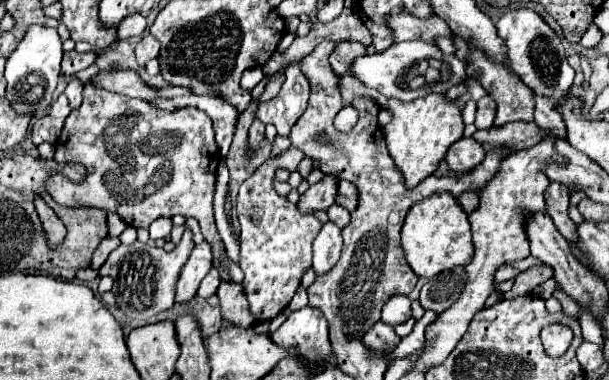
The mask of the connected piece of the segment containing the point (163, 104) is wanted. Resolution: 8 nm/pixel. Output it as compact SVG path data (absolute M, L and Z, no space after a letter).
M189 94L189 96L171 98L171 100L153 98L153 100L149 100L149 104L157 106L159 110L179 110L179 108L193 106L193 108L199 108L199 110L207 112L209 118L213 120L219 152L221 152L221 156L227 156L233 134L235 134L235 126L237 126L237 110L233 106L229 106L225 100L213 98L213 96Z

